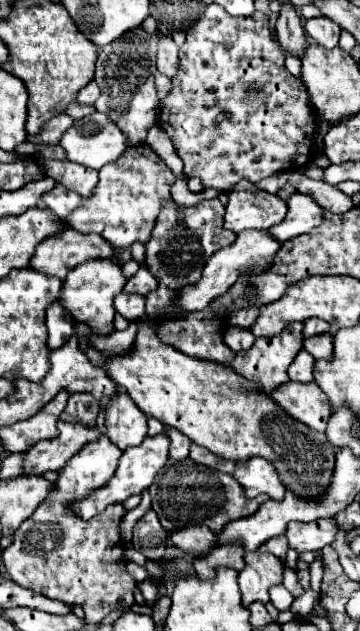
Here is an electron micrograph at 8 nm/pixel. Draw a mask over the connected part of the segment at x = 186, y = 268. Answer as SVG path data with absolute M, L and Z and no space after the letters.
M218 198L204 200L184 210L178 210L178 204L174 200L162 202L162 210L158 214L156 226L152 230L150 240L146 242L144 266L158 280L156 292L150 292L150 296L146 296L148 314L166 312L166 310L170 312L180 284L200 280L202 268L208 262L208 258L220 248L230 246L236 240L236 234L230 230L224 230L222 226L224 226L224 206L220 204Z

